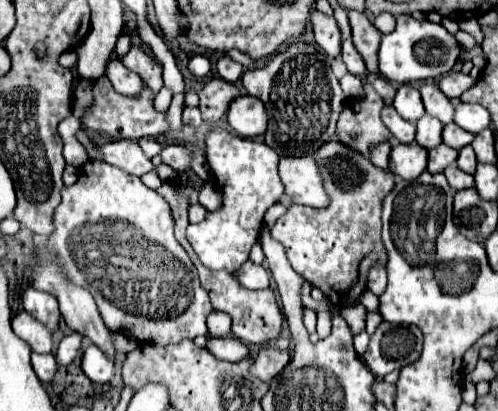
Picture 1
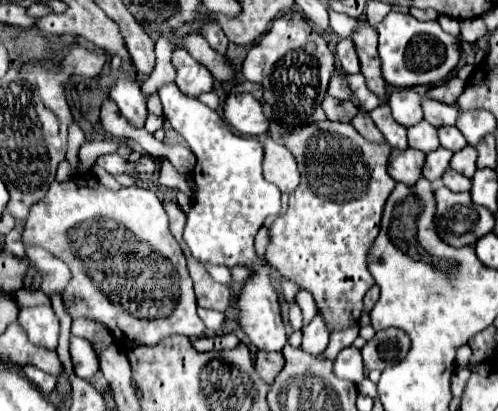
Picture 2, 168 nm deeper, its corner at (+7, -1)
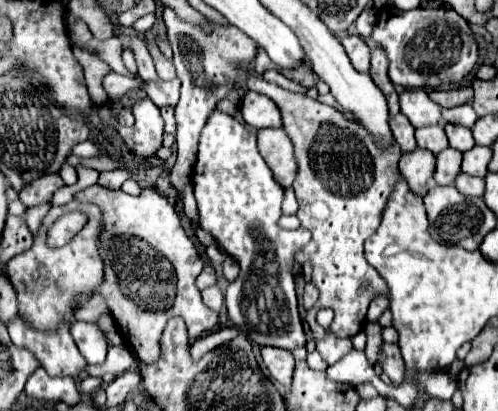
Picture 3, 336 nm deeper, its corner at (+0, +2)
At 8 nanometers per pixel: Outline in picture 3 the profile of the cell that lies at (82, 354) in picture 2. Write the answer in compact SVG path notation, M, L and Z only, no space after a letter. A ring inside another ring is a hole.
M73 322L71 336L79 352L87 358L89 364L103 364L107 356L107 338L95 322Z

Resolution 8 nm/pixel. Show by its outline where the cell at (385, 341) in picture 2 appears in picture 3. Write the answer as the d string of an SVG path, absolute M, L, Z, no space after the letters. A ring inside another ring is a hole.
M383 344L383 350L387 354L385 362L383 362L383 372L395 382L401 384L403 382L403 374L405 374L405 362L401 356L401 350L397 344Z

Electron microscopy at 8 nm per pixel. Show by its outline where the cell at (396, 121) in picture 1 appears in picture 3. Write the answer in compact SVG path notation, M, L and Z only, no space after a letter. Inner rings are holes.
M397 114L397 116L393 116L389 120L389 124L391 124L391 130L393 130L393 138L399 144L401 152L409 152L409 150L415 150L417 148L417 142L415 142L415 136L413 136L415 128L407 120L407 116Z

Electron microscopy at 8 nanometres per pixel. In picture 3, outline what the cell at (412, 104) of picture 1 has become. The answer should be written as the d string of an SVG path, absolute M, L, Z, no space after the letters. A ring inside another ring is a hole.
M403 90L399 94L401 112L409 118L415 128L431 126L441 122L441 108L427 96L425 90Z

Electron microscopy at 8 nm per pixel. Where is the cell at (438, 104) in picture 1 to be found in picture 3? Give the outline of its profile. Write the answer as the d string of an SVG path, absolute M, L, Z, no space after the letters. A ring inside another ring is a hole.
M463 104L459 108L443 110L443 122L451 122L451 124L459 124L459 126L471 128L475 124L475 120L477 120L477 114L471 108L471 104Z

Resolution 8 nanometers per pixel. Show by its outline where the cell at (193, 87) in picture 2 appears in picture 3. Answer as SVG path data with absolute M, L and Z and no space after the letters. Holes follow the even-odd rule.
M163 6L163 22L167 26L167 38L173 48L173 62L177 68L177 76L181 80L181 98L179 104L175 106L177 162L169 170L171 186L181 194L191 180L191 170L197 158L199 134L207 124L207 118L213 114L217 102L223 100L233 90L239 78L239 70L245 70L255 60L259 46L231 24L223 26L207 20L209 32L203 30L203 26L191 26L191 22L183 22L169 6Z

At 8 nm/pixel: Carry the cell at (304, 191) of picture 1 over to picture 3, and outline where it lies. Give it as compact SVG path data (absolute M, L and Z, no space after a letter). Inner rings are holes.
M283 128L257 130L257 148L273 172L273 178L289 188L297 174L297 162L293 156L293 144Z

